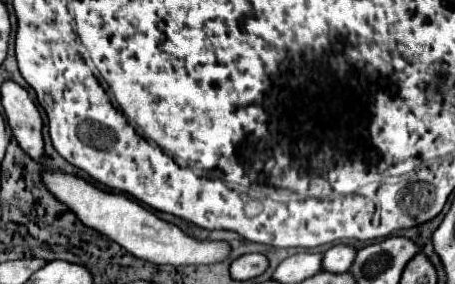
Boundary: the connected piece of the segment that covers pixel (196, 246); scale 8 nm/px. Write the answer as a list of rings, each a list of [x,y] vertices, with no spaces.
[[[43,173],[43,181],[47,183],[47,189],[65,205],[69,205],[71,211],[77,213],[77,217],[91,229],[101,229],[111,237],[115,243],[123,245],[129,253],[133,253],[139,259],[151,261],[155,265],[213,265],[229,259],[231,245],[227,241],[201,241],[191,235],[187,235],[183,229],[179,229],[175,223],[163,221],[153,211],[145,209],[143,205],[115,193],[105,193],[97,189],[95,185],[63,175],[63,173]]]

